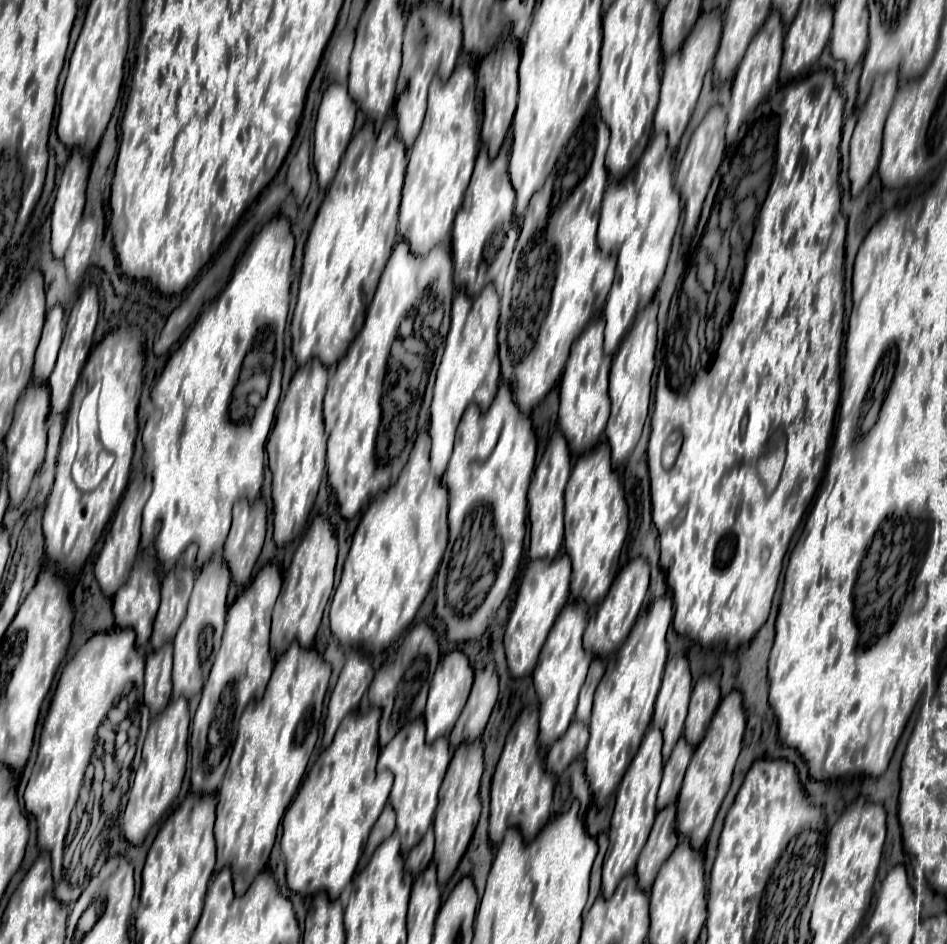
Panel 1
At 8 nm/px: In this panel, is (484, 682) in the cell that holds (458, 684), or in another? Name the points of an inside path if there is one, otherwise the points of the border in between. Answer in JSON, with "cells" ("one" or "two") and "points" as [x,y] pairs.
{"cells":"two","points":[[450,735],[452,729],[454,728],[455,722],[459,719],[459,716],[463,711],[467,698],[470,696],[470,691],[474,680],[475,668]]}

